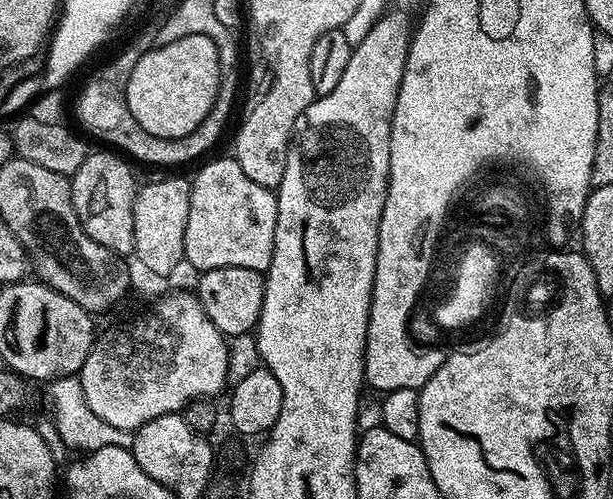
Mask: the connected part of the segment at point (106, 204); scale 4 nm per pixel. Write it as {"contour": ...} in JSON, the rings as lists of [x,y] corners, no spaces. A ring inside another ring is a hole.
{"contour":[[[114,152],[106,153],[110,154],[87,153],[84,164],[80,164],[80,168],[72,175],[72,204],[84,232],[92,236],[96,244],[104,244],[104,248],[108,248],[113,254],[130,256],[134,253],[136,181],[134,182],[134,174],[130,171],[131,163],[125,157]]]}

